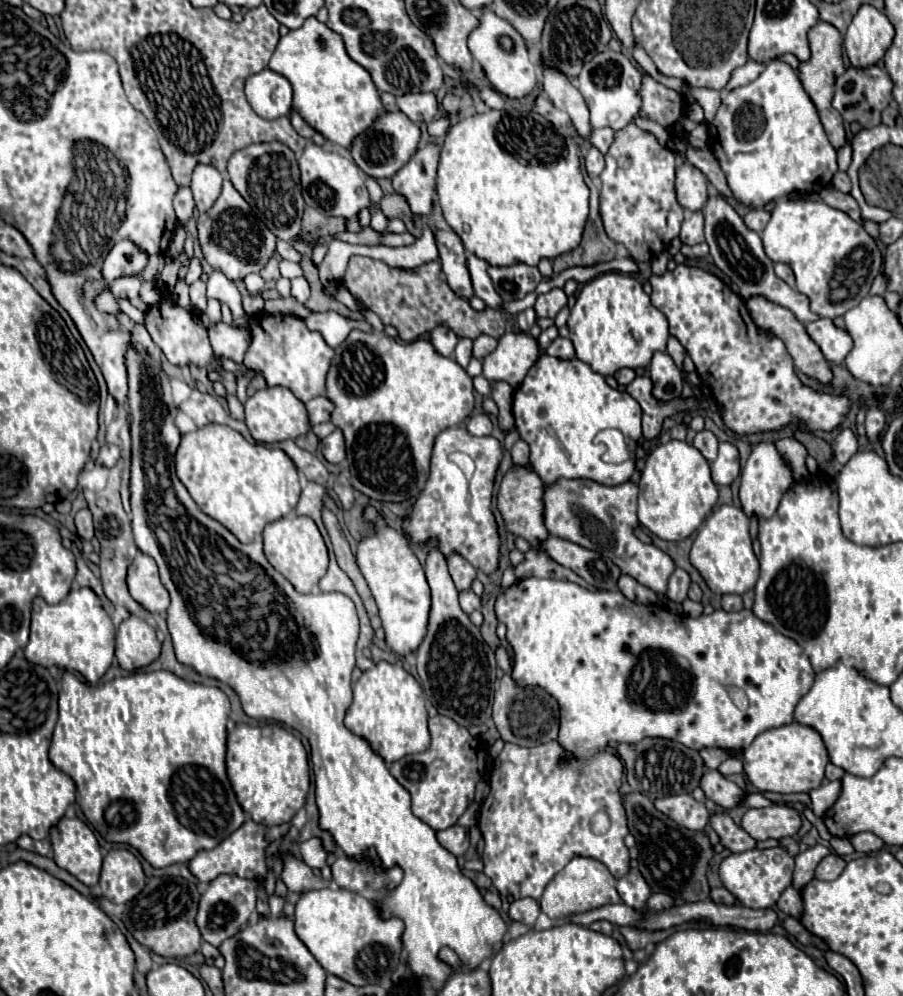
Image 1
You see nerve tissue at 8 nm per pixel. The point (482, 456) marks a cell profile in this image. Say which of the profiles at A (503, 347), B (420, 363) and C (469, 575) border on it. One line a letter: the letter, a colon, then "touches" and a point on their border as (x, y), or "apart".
A: apart
B: touches (431, 455)
C: touches (464, 559)

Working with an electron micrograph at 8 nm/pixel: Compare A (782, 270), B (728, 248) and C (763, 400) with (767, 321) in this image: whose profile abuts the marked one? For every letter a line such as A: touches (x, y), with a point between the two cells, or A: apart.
A: apart
B: touches (779, 304)
C: touches (773, 336)

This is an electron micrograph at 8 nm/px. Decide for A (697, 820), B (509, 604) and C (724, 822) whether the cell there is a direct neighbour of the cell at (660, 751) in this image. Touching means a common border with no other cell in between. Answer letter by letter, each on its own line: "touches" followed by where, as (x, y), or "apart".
A: touches (672, 795)
B: touches (663, 738)
C: apart

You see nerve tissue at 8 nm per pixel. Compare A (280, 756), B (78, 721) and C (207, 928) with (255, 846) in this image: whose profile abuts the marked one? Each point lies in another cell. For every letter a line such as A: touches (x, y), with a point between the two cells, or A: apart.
A: touches (256, 822)
B: touches (219, 843)
C: touches (231, 874)

